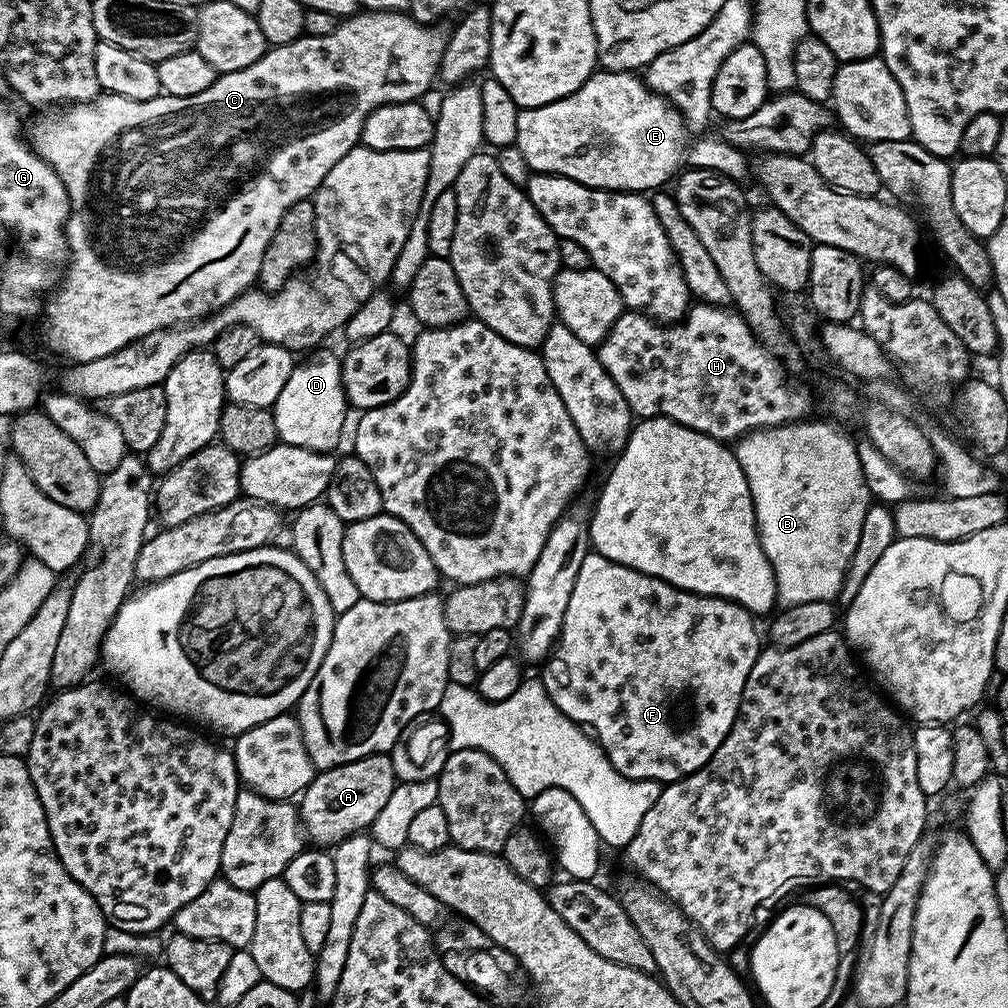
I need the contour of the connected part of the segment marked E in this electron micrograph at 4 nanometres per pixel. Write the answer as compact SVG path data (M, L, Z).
M597 70L593 72L592 77L574 94L570 94L566 98L558 98L554 102L550 102L546 106L534 106L533 108L522 108L518 114L518 134L516 135L515 146L518 150L522 150L522 158L526 158L526 166L533 173L544 173L546 175L558 175L562 178L573 179L574 182L581 183L582 186L604 189L608 192L624 192L624 193L641 193L648 194L653 190L660 190L665 187L664 183L671 181L673 177L681 171L682 165L680 160L685 160L688 168L709 168L723 176L729 176L731 180L744 182L749 179L750 164L744 161L745 153L741 149L735 148L729 144L727 139L716 136L701 135L688 148L688 136L690 137L690 129L684 122L679 110L672 104L668 103L663 96L649 89L647 83L643 79L639 80L636 72L605 72Z

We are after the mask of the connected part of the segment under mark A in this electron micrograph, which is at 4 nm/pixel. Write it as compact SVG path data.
M383 752L346 762L342 766L317 771L312 781L298 796L298 815L305 837L313 845L335 846L348 836L371 829L378 810L386 806L398 783L393 757Z

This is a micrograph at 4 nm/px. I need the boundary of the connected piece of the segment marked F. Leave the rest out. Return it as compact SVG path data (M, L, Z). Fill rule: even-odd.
M594 550L589 551L586 558L582 558L582 566L578 570L578 579L574 582L574 590L570 593L570 602L566 605L566 618L562 618L562 630L560 638L556 641L555 648L552 649L547 660L543 661L544 676L542 675L542 683L546 694L554 702L554 706L558 706L558 710L562 710L562 714L566 714L566 718L570 718L581 728L587 730L594 737L600 749L606 754L606 758L614 766L614 770L618 770L618 774L622 774L631 780L658 780L661 782L671 782L673 780L681 780L683 776L689 776L691 772L696 772L703 766L706 761L714 754L714 750L718 750L718 746L722 746L722 742L726 738L726 734L734 726L734 718L740 709L740 699L742 698L742 690L746 686L746 678L750 678L750 670L754 666L754 662L760 656L762 651L762 643L760 644L760 636L756 633L756 624L753 613L747 612L745 608L723 600L717 596L699 596L693 592L683 592L681 588L670 586L666 582L662 582L658 578L654 578L650 574L642 574L638 570L630 570L630 566L622 566L618 562L610 562L610 558L606 558L602 554L598 554Z

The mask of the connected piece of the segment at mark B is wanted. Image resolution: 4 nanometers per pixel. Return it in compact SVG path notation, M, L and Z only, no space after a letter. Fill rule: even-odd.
M817 418L807 422L789 422L776 428L759 428L757 432L747 432L745 436L735 441L734 451L742 466L742 474L746 474L746 482L750 486L750 494L756 511L756 529L762 542L762 550L770 562L776 575L776 598L781 609L798 606L802 602L818 602L819 600L835 601L844 584L844 575L850 566L850 558L858 546L858 534L862 534L862 518L866 518L866 510L873 503L872 492L866 486L866 478L862 474L860 449L857 441L852 441L844 432L839 432L832 424L823 424Z

